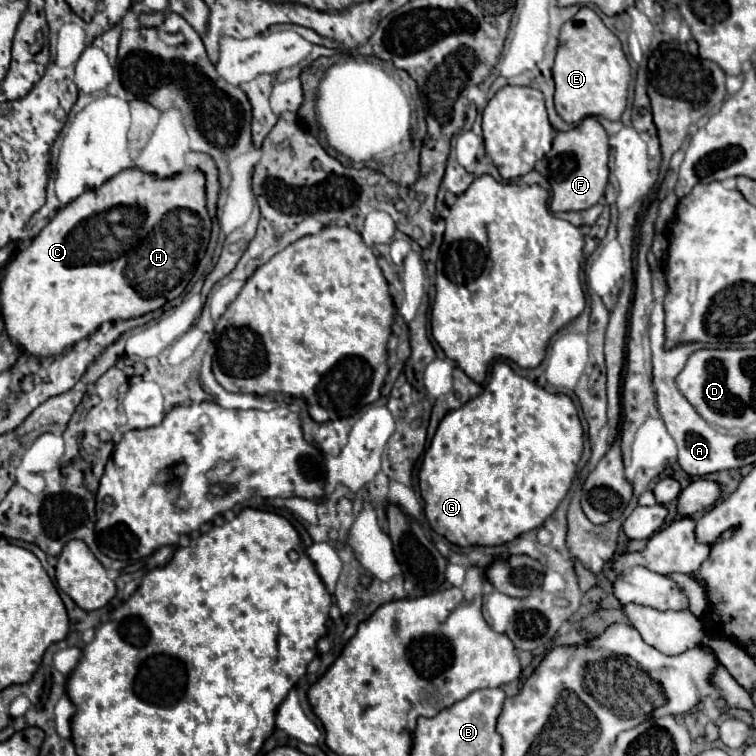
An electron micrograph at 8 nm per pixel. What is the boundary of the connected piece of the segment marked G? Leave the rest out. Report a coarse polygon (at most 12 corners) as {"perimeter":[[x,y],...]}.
{"perimeter":[[508,364],[440,422],[424,514],[500,546],[566,496],[570,396]]}

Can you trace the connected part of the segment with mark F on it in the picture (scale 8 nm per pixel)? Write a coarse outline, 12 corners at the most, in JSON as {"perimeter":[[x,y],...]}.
{"perimeter":[[596,118],[558,132],[548,154],[550,210],[586,210],[608,184]]}

